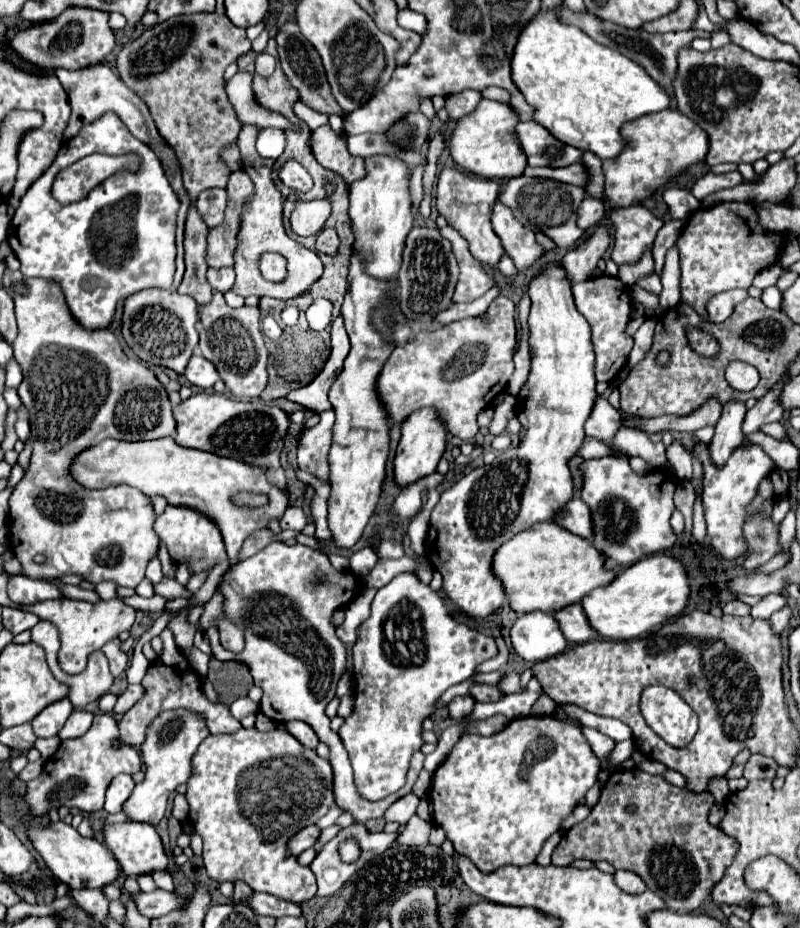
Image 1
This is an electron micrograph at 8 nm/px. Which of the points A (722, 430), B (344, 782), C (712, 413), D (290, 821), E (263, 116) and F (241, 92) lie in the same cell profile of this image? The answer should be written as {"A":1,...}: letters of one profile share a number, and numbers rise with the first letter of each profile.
{"A":1,"B":2,"C":3,"D":4,"E":5,"F":5}

